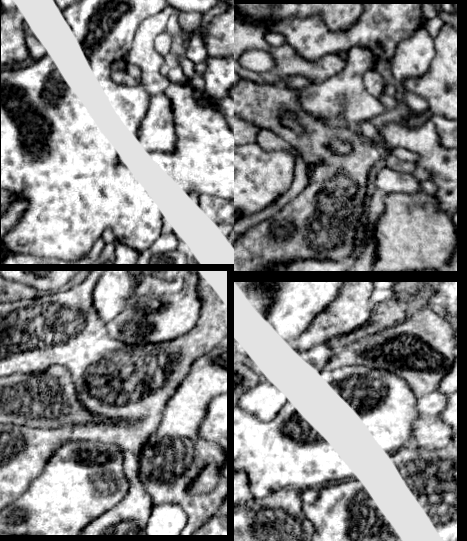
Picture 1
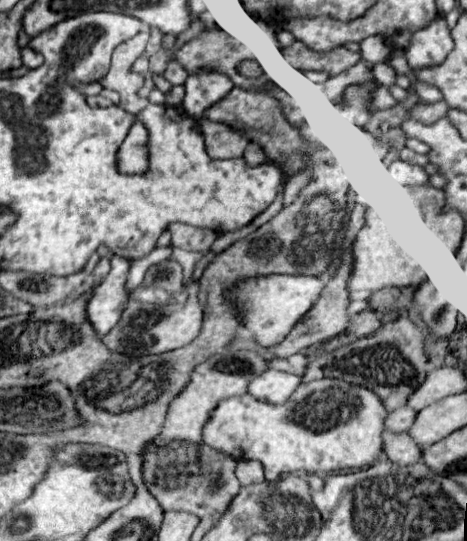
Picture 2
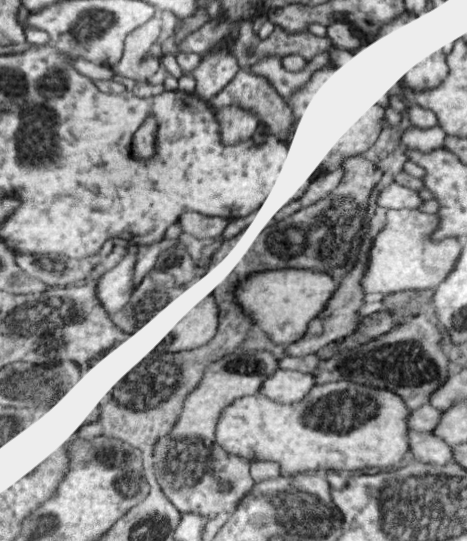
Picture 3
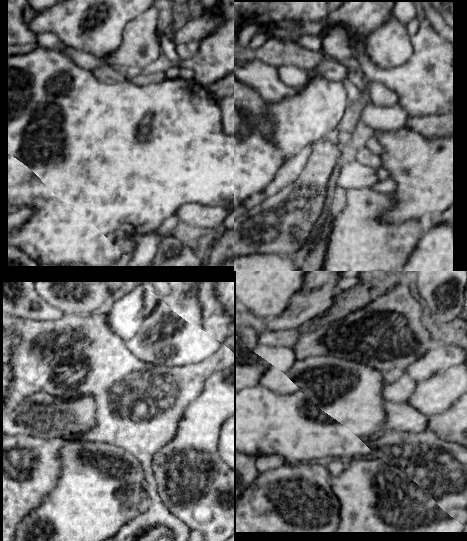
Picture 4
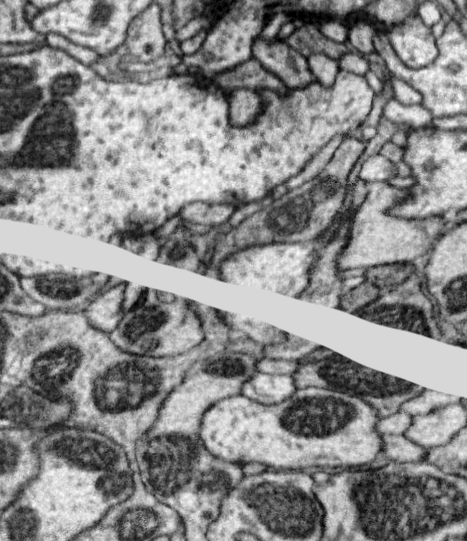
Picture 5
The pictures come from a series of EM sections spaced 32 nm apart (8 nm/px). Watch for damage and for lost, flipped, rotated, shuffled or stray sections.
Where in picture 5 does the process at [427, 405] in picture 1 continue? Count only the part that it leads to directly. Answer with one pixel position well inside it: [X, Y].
[394, 425]

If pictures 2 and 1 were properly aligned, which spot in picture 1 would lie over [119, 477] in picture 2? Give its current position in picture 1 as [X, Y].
[109, 474]

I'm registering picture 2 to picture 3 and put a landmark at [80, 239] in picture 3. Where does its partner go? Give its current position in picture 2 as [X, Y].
[67, 256]

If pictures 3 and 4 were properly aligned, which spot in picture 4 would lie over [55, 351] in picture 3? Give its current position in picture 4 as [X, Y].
[76, 380]

